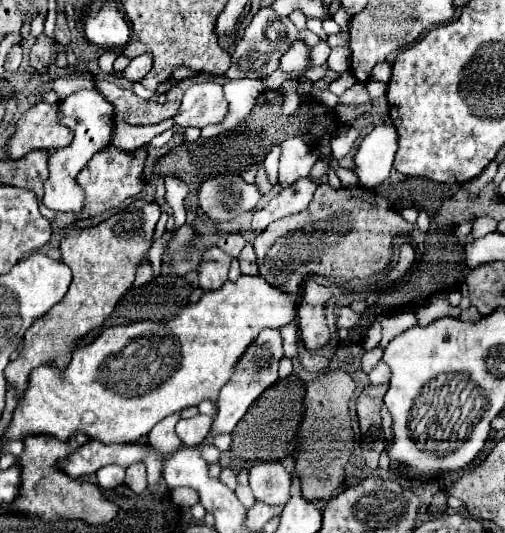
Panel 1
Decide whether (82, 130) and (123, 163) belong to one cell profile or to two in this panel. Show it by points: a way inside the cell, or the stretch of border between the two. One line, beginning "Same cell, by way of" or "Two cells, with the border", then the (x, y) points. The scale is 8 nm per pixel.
Two cells, with the border (75, 213), (82, 210), (84, 198), (82, 188), (76, 183), (76, 175), (84, 169), (88, 161), (96, 153), (99, 153), (111, 144)

